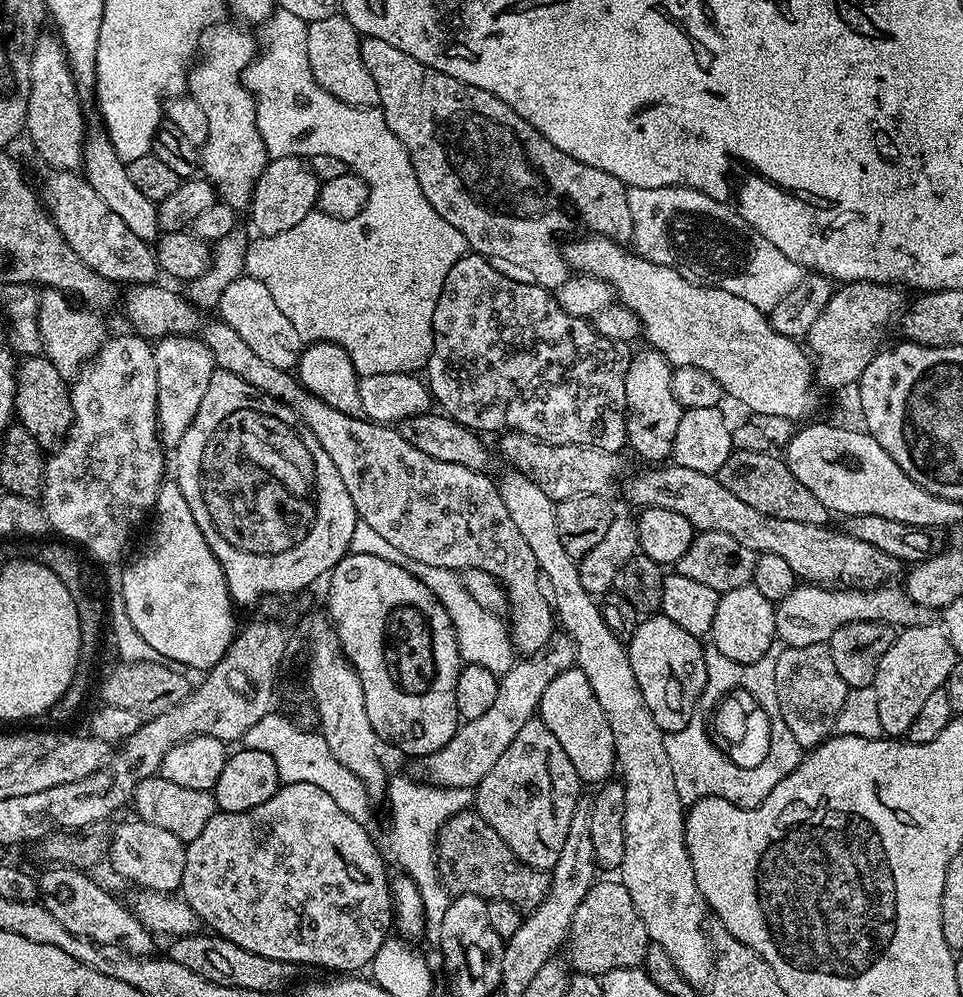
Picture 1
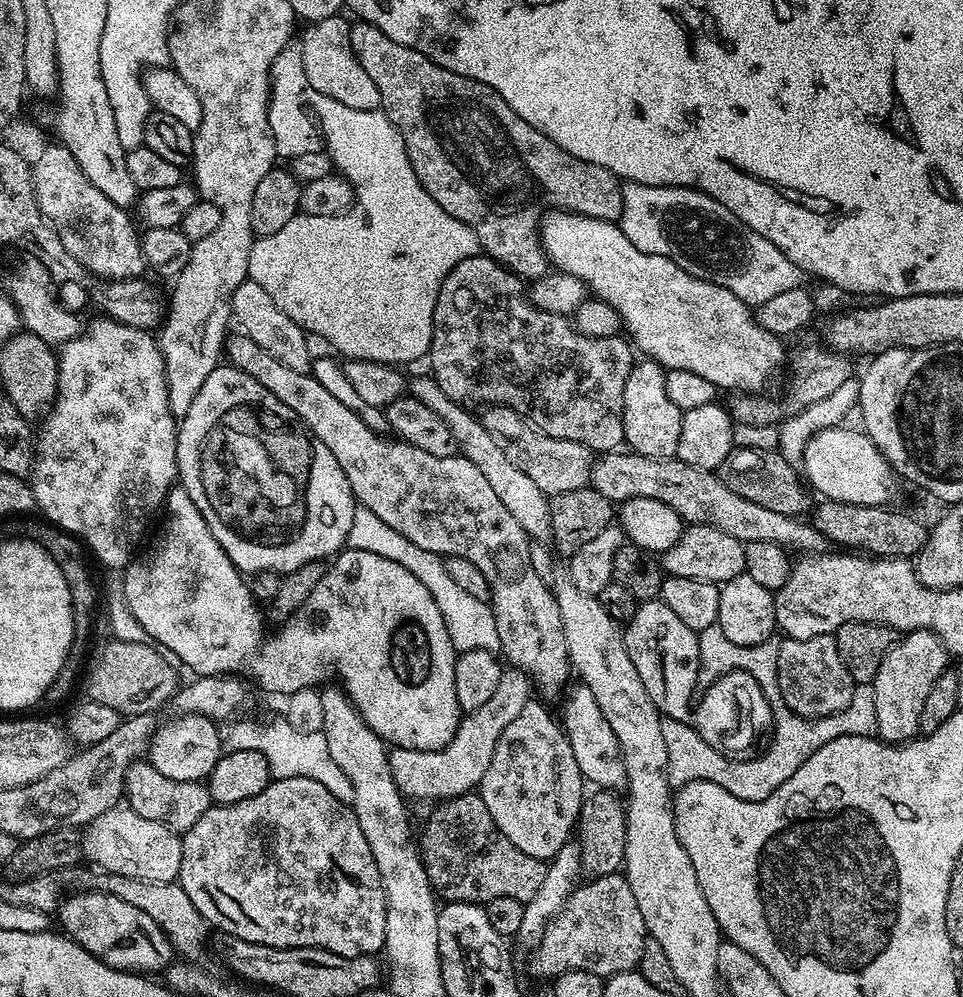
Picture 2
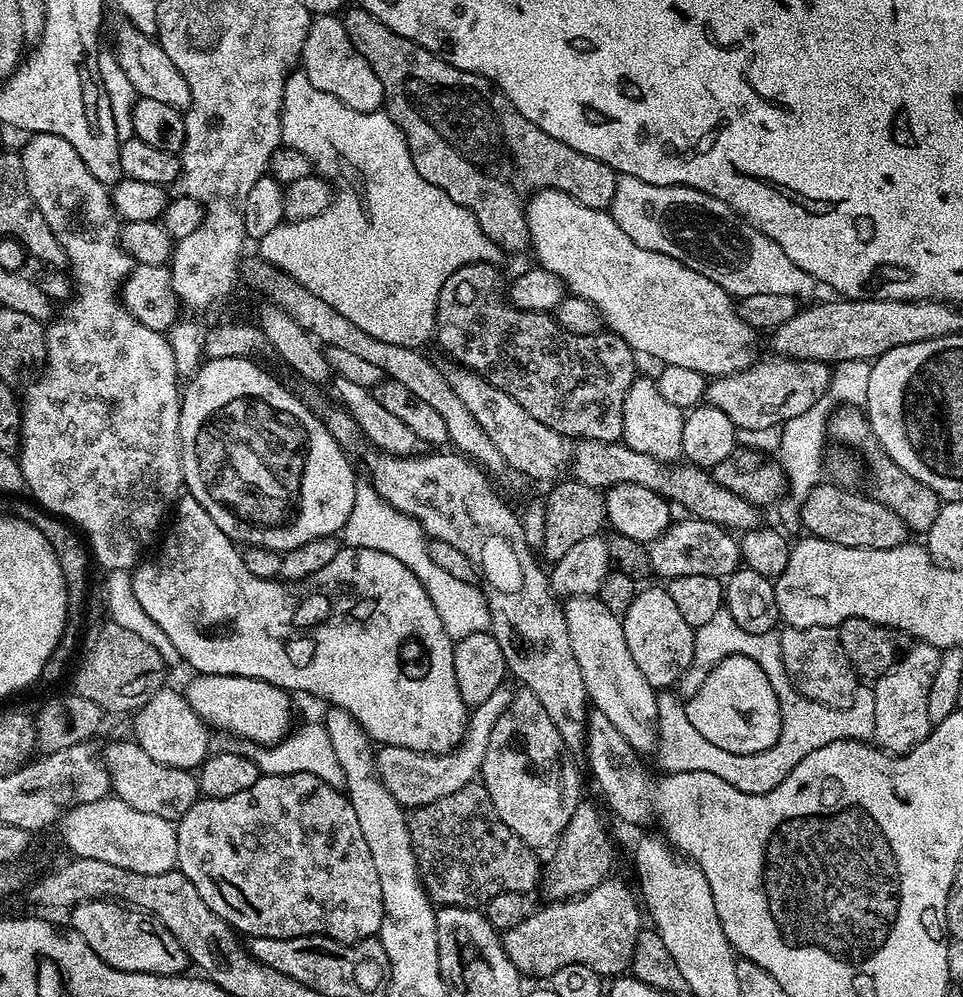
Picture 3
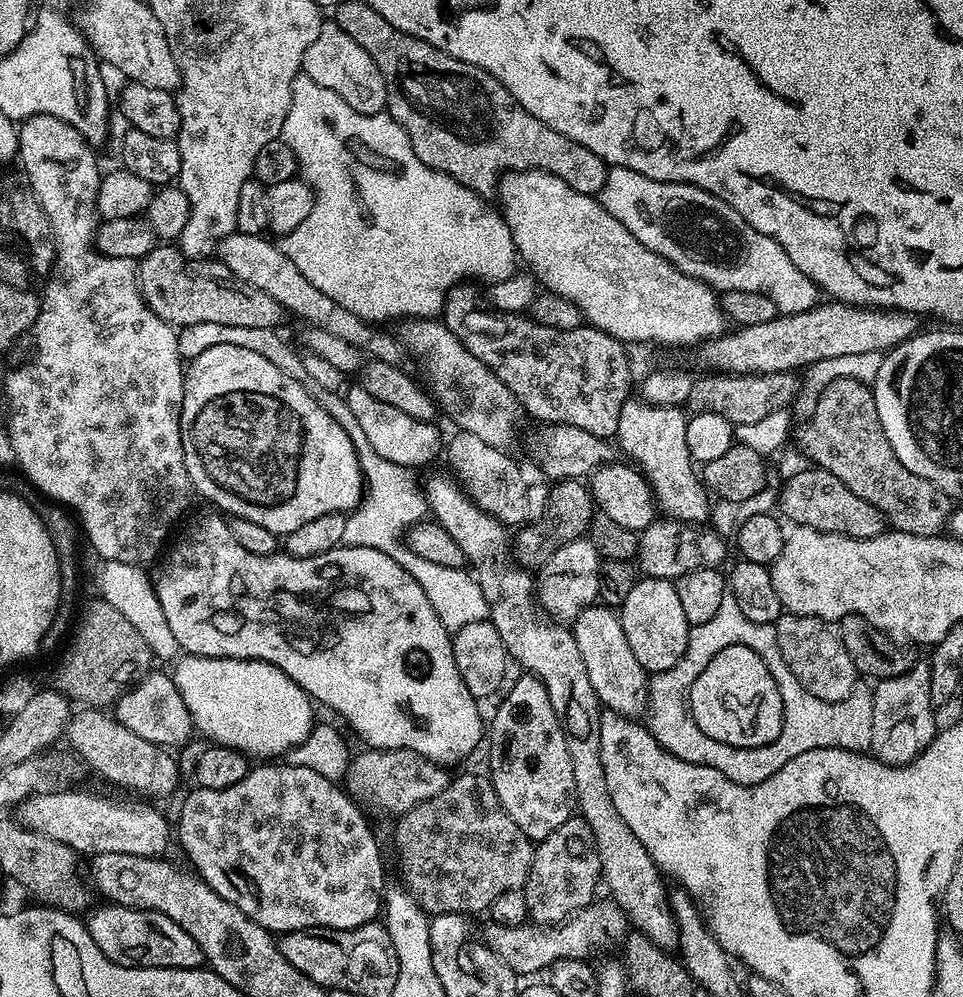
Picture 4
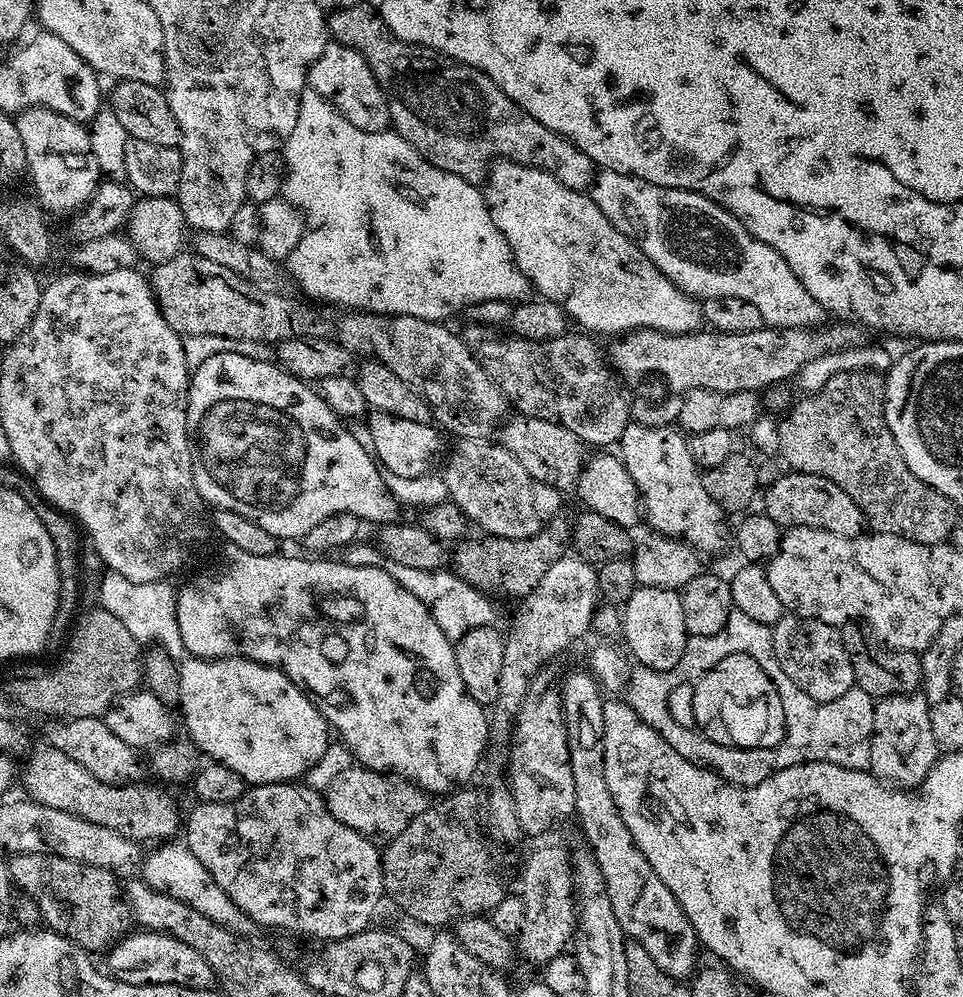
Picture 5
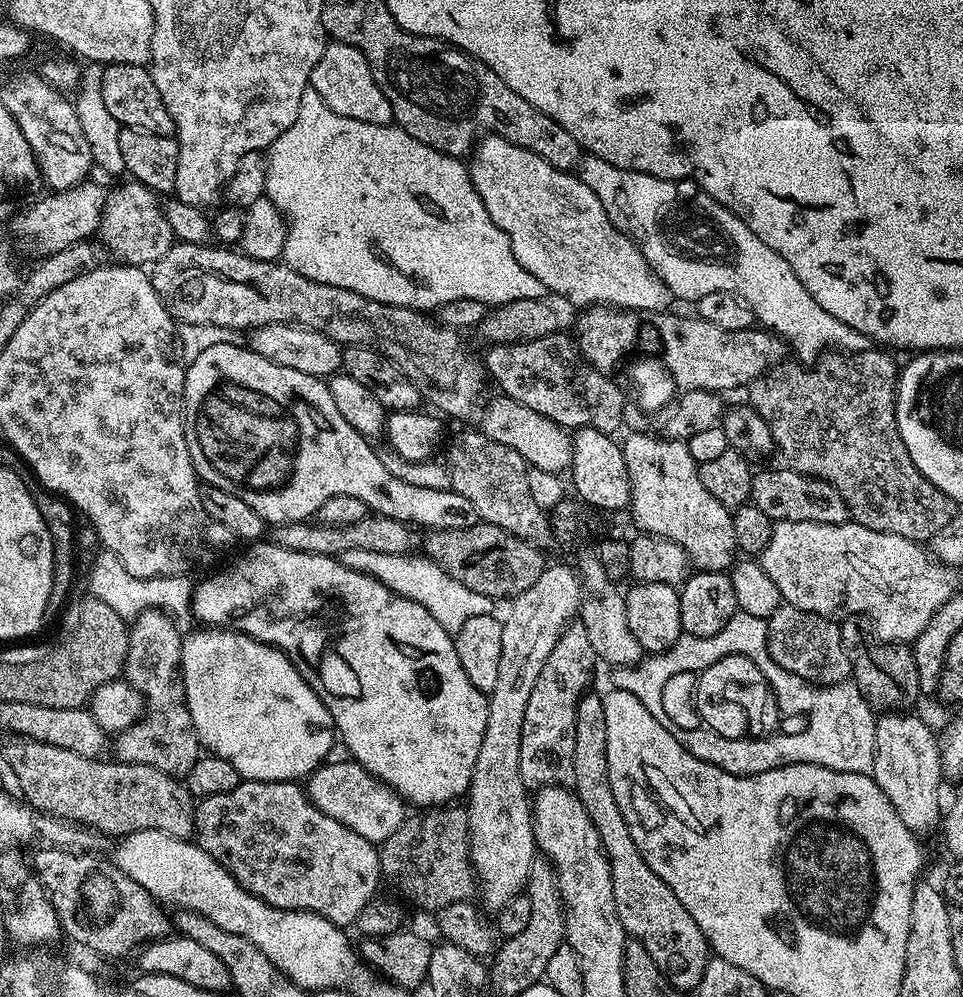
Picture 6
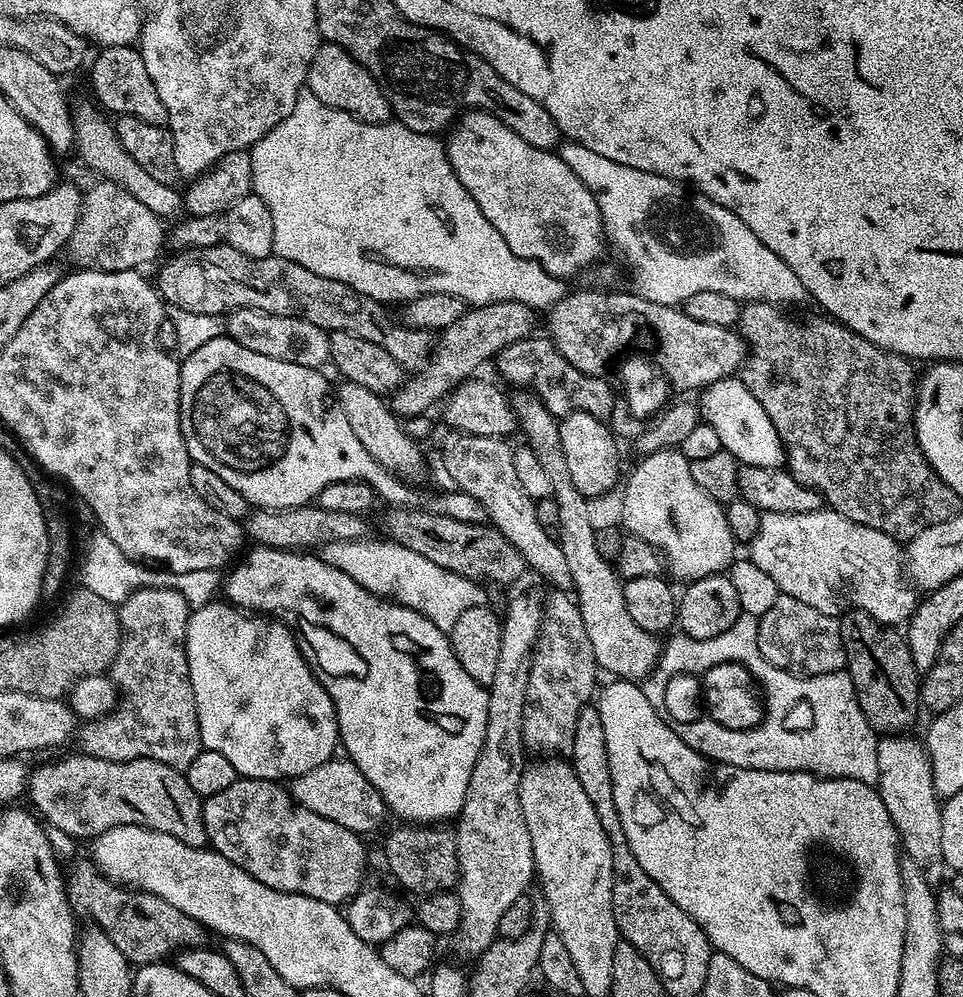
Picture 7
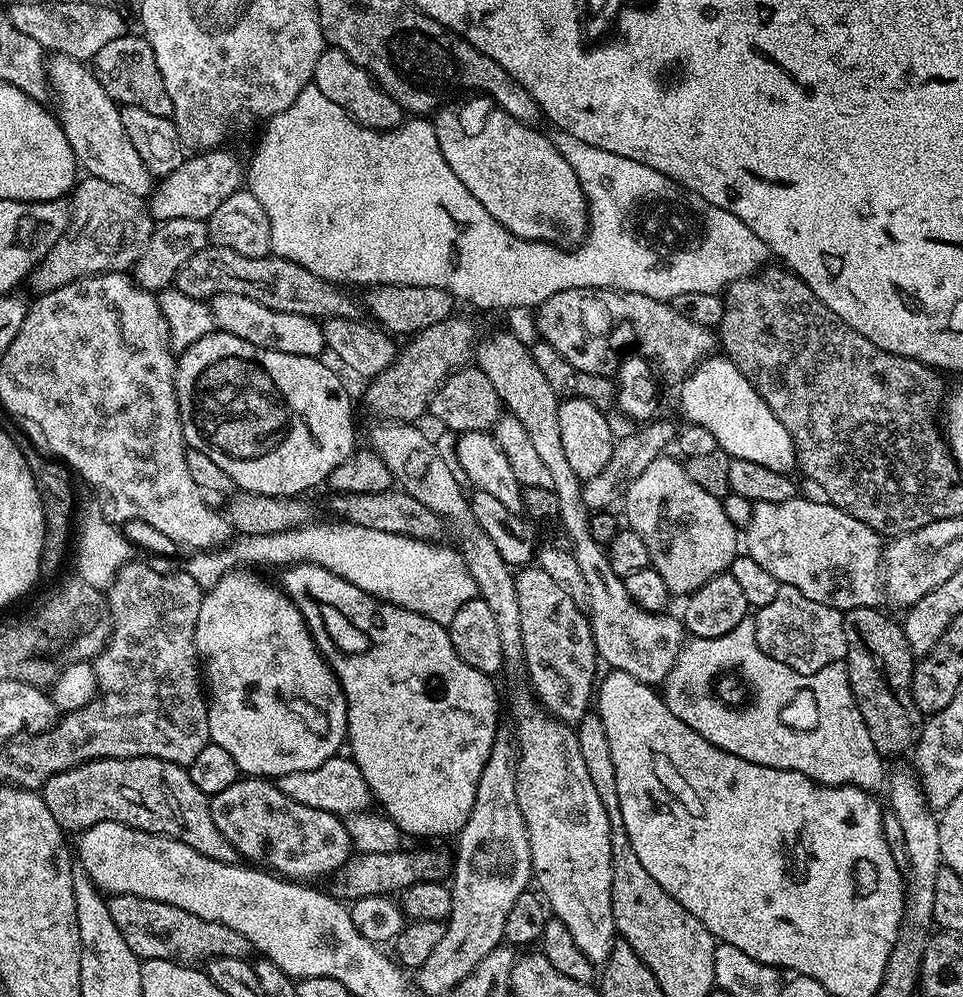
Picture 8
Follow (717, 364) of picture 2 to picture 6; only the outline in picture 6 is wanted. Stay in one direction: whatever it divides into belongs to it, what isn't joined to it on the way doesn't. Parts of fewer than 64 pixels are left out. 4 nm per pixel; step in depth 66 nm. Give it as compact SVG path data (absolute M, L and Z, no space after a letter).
M495 134L485 135L473 147L467 170L468 179L471 180L478 198L482 198L482 206L486 206L486 214L494 222L494 226L498 226L498 230L502 230L504 239L510 242L510 250L514 254L514 258L527 272L534 274L534 278L538 278L538 282L542 282L542 286L549 293L553 292L554 295L561 296L562 299L569 300L572 304L577 304L577 309L580 310L589 306L607 306L610 308L629 308L635 312L662 312L669 307L670 293L668 288L656 279L656 275L653 274L646 258L640 253L640 247L626 233L618 231L608 220L602 202L598 202L598 194L594 194L594 190L590 190L590 186L586 186L586 182L582 182L579 175L563 168L556 168L550 162L546 162L546 158L542 158L538 154L534 154L530 150L526 150L522 146Z

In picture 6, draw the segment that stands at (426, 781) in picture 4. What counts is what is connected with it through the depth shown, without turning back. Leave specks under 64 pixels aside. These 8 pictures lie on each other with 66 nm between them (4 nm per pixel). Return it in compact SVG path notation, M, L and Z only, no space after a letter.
M351 758L321 764L307 777L306 791L322 814L334 818L334 822L342 822L342 826L354 830L354 834L362 834L362 838L377 846L394 834L408 814L406 802L396 791Z

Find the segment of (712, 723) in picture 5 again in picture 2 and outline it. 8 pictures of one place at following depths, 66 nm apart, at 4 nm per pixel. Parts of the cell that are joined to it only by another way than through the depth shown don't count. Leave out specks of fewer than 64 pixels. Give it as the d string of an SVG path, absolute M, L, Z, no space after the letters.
M727 672L705 689L695 703L690 723L704 742L732 756L743 755L771 723L771 704L758 682L748 672Z

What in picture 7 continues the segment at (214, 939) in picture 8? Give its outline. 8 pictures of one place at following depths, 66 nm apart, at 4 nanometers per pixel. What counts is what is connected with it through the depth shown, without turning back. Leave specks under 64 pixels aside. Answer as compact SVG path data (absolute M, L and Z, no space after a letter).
M91 859L80 860L72 869L67 869L66 887L73 913L80 918L89 916L88 920L99 925L133 966L159 964L186 948L199 948L205 943L203 924L182 914L178 906L170 906L170 902L158 898L158 894L133 890L109 880Z

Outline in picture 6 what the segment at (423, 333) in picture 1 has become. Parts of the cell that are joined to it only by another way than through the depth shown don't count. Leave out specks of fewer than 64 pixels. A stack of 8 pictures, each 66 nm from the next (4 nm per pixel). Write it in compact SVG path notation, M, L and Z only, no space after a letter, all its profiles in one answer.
M309 86L300 99L298 118L294 118L294 124L268 147L266 159L268 169L264 183L264 196L270 202L274 202L274 206L284 215L288 225L283 263L298 270L298 274L306 278L317 280L326 286L354 290L354 294L374 298L374 302L386 302L390 306L406 306L417 310L436 310L441 304L458 298L474 298L474 302L495 306L522 298L539 300L545 295L546 290L542 282L538 282L534 274L527 272L516 261L510 250L510 242L504 239L502 230L498 230L498 226L494 226L494 222L486 214L486 206L482 206L482 198L478 198L471 180L468 179L465 161L434 150L418 142L418 138L410 138L410 134L406 134L406 130L402 130L395 123L367 124L358 122L354 118L334 114L330 106L326 106L326 102L322 102L320 95Z

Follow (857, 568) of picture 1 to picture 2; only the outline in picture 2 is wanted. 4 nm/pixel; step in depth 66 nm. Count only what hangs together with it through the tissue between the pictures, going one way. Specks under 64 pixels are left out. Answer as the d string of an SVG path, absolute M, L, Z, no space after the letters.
M631 450L605 452L592 465L590 487L602 494L602 498L613 502L623 502L630 498L654 498L677 512L685 525L714 526L714 530L722 530L722 534L730 534L730 538L738 538L744 544L774 542L796 554L819 554L826 548L824 535L816 528L815 523L808 521L807 524L807 519L777 514L775 510L769 510L766 506L758 506L758 502L749 502L747 498L742 498L742 494L734 494L734 490L730 490L730 486L726 486L726 482L722 482L715 471L707 472L675 458L659 460L640 456Z

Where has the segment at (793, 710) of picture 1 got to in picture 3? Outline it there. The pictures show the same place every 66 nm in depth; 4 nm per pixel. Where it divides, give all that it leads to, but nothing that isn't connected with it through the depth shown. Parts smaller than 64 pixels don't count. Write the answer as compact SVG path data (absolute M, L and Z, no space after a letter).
M785 627L780 632L780 653L786 674L792 677L793 686L807 700L813 700L831 708L844 708L854 698L858 687L858 677L842 650L840 633L836 628Z

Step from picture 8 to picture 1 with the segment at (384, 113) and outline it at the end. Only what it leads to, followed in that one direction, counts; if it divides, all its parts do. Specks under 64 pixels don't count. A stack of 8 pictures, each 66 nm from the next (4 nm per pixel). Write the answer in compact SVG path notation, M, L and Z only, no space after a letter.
M333 14L309 23L306 54L310 58L310 70L322 90L334 94L338 102L349 104L352 108L375 108L380 102L378 86L374 86L370 70L362 66L361 39L360 33L348 19L342 14Z

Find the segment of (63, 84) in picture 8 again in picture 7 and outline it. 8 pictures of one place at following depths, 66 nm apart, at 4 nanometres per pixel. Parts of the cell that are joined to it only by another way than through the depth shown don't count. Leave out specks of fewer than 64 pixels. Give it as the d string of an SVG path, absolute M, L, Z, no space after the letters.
M95 103L84 104L80 109L77 107L72 124L76 127L75 149L78 152L80 150L80 156L84 159L85 166L93 168L100 175L97 177L122 186L130 194L134 194L134 198L138 198L138 202L142 202L142 206L154 210L154 214L158 214L165 221L175 221L181 215L181 213L179 214L182 212L181 193L179 191L176 193L172 184L158 182L158 178L146 174L146 170L142 170L142 166L138 166L138 162L134 162L134 158L124 149L118 138L115 123Z

